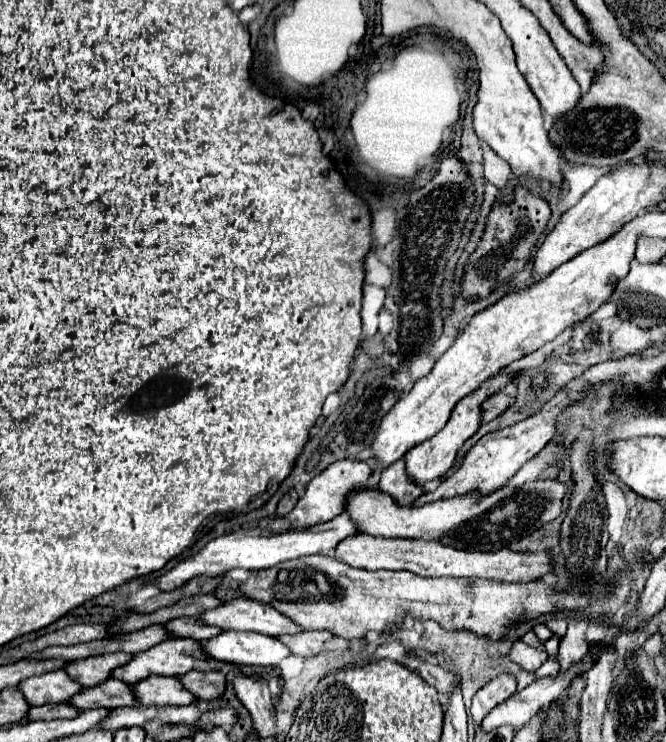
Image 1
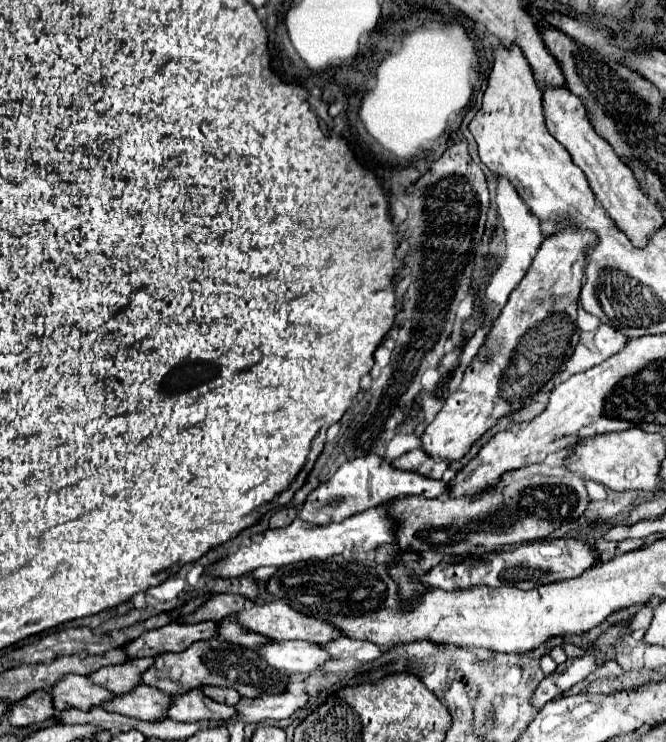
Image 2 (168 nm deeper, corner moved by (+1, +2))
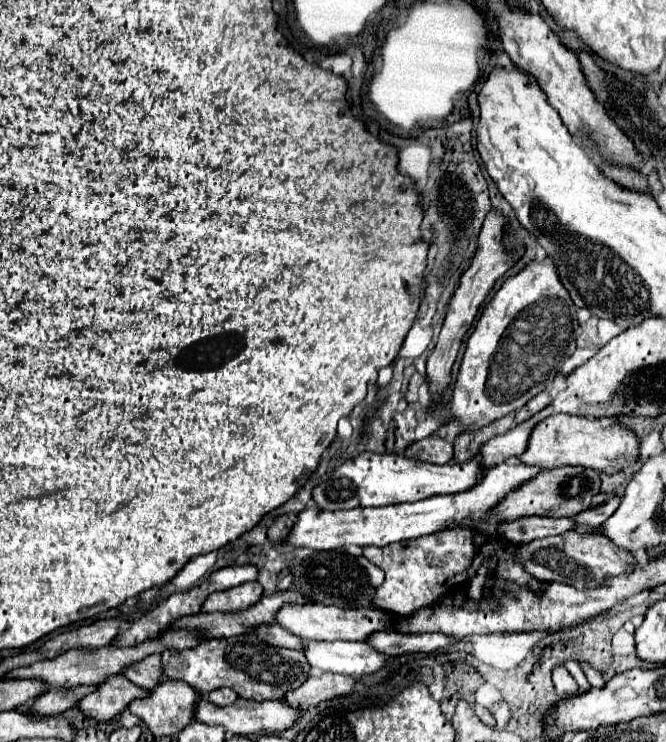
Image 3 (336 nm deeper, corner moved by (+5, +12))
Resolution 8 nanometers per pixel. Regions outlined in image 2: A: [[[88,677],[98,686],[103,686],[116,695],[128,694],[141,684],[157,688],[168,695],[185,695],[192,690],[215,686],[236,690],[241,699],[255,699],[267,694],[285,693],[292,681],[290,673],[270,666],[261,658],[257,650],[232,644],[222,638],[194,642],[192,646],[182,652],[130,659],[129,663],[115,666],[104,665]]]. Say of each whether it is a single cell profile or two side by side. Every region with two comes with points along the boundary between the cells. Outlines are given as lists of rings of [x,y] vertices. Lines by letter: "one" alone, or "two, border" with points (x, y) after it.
A: two, border (154, 657), (153, 664), (140, 677), (142, 683)

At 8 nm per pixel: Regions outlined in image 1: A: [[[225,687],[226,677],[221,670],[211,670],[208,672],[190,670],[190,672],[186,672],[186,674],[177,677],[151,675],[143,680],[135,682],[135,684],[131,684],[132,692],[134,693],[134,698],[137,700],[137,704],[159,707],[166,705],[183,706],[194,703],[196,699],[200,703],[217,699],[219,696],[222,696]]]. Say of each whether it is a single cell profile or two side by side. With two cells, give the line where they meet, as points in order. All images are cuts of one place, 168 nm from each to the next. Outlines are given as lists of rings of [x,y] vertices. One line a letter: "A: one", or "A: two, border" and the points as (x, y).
A: two, border (177, 677), (186, 688), (196, 698)

